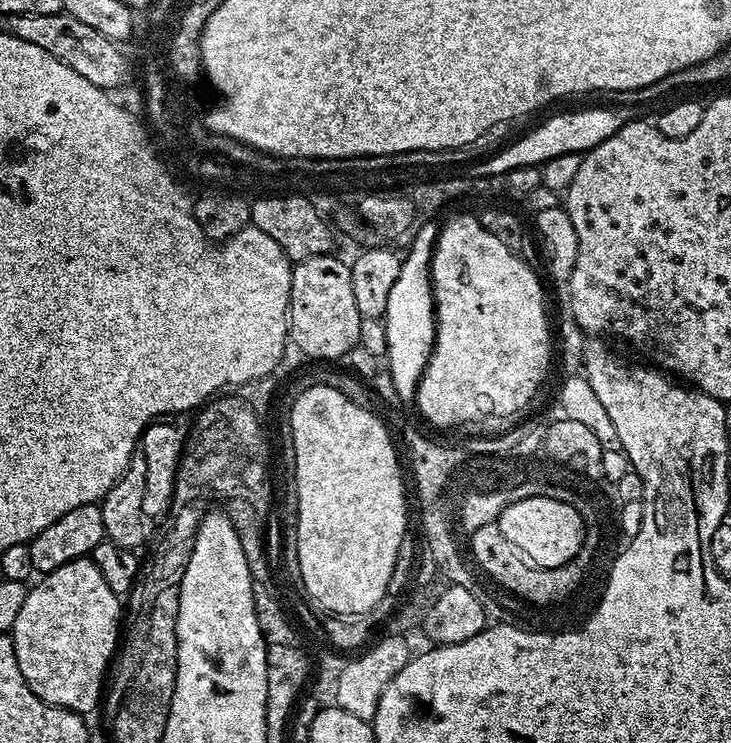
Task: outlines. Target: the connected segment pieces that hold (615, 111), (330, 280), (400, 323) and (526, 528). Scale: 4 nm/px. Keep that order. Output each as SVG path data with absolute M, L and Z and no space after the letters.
M620 106L612 108L590 108L588 110L558 114L536 127L532 132L496 156L484 161L476 169L477 175L488 178L490 174L491 176L497 176L512 169L523 168L523 166L538 166L560 154L588 151L594 146L600 145L606 138L612 137L621 126L628 122L630 114L627 114L629 112L627 109Z
M334 254L315 256L314 258L306 258L305 260L299 261L292 270L290 302L288 303L288 319L290 321L291 343L293 345L296 343L296 345L294 345L295 351L299 353L301 357L309 356L312 360L340 360L341 358L344 358L351 348L360 343L360 322L362 319L358 314L358 306L354 302L354 285L350 282L350 267L343 265Z
M423 222L417 227L412 244L401 259L398 279L390 290L383 321L387 330L386 369L395 381L399 401L411 405L416 398L417 386L435 344L435 303L431 283L432 255L435 252L437 225Z
M522 498L501 511L498 523L502 534L518 546L521 557L539 568L557 568L570 562L583 544L584 520L574 506L558 498Z

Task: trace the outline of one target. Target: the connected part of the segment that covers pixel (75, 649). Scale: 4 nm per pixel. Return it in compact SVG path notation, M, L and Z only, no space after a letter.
M91 558L66 562L66 566L58 566L58 570L41 575L39 579L29 587L26 602L10 633L14 654L18 658L18 670L22 670L22 678L39 700L56 708L88 714L99 702L100 691L103 688L105 691L104 675L108 672L108 663L111 660L113 663L118 652L116 639L122 633L121 597L106 586L106 578L102 578L101 571L94 566Z

